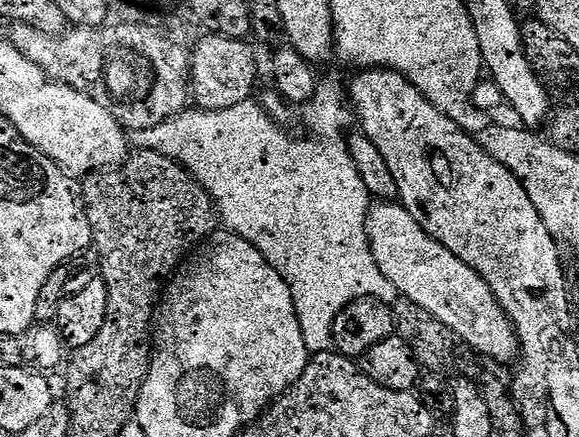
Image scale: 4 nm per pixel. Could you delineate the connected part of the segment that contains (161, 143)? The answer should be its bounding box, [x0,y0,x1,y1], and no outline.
[147,83,399,354]

